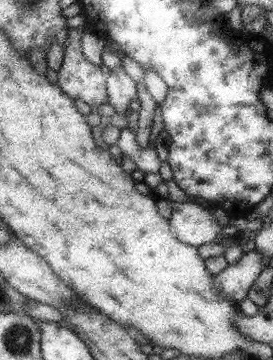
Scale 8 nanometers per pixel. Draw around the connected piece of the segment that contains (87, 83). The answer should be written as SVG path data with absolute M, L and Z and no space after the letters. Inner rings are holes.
M76 27L68 31L64 43L60 69L54 80L60 85L62 93L72 99L80 99L96 110L102 103L108 103L104 93L104 75L98 66L86 61L80 49L81 34L85 27Z

